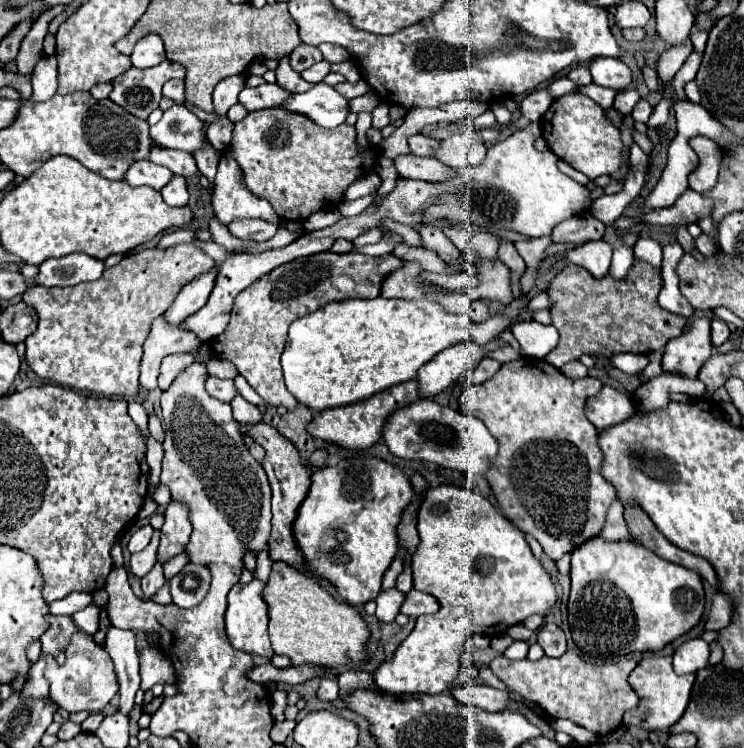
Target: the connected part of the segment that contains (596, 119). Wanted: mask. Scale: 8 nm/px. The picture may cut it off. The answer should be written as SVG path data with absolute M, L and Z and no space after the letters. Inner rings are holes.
M574 92L556 98L550 110L540 118L542 136L548 148L574 170L586 174L590 180L600 176L612 176L622 166L622 140L620 130L606 118L604 110L588 96Z

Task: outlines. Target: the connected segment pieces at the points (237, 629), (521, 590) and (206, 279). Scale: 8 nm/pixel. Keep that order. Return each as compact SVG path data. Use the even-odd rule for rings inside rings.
M238 582L232 586L228 594L228 610L226 610L226 634L228 640L234 648L250 652L250 654L260 654L260 656L272 656L270 640L268 640L268 606L264 600L264 582L248 582L242 584Z
M454 484L428 488L418 510L418 534L420 544L416 554L412 554L414 588L436 596L440 602L440 610L436 614L416 618L414 630L398 646L392 660L384 662L376 670L374 682L380 690L390 694L440 694L448 690L448 686L460 672L466 642L472 634L500 632L500 626L506 628L520 624L534 614L548 616L552 614L558 600L552 578L534 558L528 542L524 540L524 532L516 528L512 520L508 520L482 494Z
M216 268L212 272L208 272L208 274L202 274L202 276L194 278L194 282L186 284L182 288L182 294L178 294L178 298L174 300L174 304L166 310L164 320L168 324L180 324L188 316L192 316L194 312L198 312L206 304L210 292L212 292L214 278L216 278Z

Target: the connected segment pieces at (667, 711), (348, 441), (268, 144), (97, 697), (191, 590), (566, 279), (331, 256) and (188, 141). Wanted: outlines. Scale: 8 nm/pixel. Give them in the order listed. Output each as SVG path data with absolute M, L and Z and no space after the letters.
M648 656L642 662L638 662L638 666L630 674L628 682L634 688L634 692L638 694L640 704L634 710L624 714L624 724L626 726L640 726L646 730L668 732L682 718L682 714L690 702L694 674L678 676L672 670L672 656Z
M410 380L410 382L404 382L404 384L392 386L390 390L384 390L382 394L374 394L374 398L362 400L358 404L350 404L350 406L320 412L310 422L310 434L314 434L314 438L322 438L324 442L334 442L334 444L344 446L344 448L364 450L364 448L374 446L382 438L382 430L386 426L386 420L396 412L398 406L404 406L406 402L416 402L420 398L422 398L422 394L420 394L418 380Z
M266 108L266 110L248 112L246 118L242 118L240 122L234 124L232 140L222 154L226 154L226 158L232 158L238 162L238 166L244 174L246 188L254 196L266 198L282 220L302 222L310 214L342 202L348 186L354 184L358 178L362 178L366 174L366 170L370 172L374 168L374 164L380 158L380 148L370 144L364 152L358 150L354 126L342 124L334 130L326 130L326 128L314 124L304 114L290 112L286 108Z
M76 632L70 638L70 644L64 650L64 664L58 664L58 660L50 654L44 656L46 668L44 676L50 684L50 698L58 702L68 712L100 712L116 694L118 684L116 684L116 674L114 674L114 664L106 650L102 650L100 644L94 642L94 638L86 632Z
M188 562L174 578L170 578L172 602L180 608L198 606L210 588L210 568L206 564Z
M634 260L632 270L622 282L614 282L610 276L596 280L582 266L566 266L548 288L548 296L554 302L554 306L550 308L552 324L560 332L560 342L546 356L546 362L560 368L570 360L578 360L582 354L648 354L658 348L664 348L670 338L676 338L684 332L688 320L670 314L658 306L656 298L660 288L660 274L640 260Z
M330 250L286 262L280 268L274 268L264 278L260 278L258 284L246 288L242 294L236 296L228 328L218 338L212 340L214 354L222 360L230 360L238 368L238 372L248 380L248 384L262 396L266 404L294 410L298 400L286 390L282 366L280 366L280 354L284 352L284 342L290 324L328 302L344 300L346 296L350 296L340 292L330 282L334 274L348 274L354 278L356 290L352 296L378 298L382 290L382 282L400 266L402 260L396 258L394 254L368 256L360 252L336 254Z
M172 106L162 120L150 128L150 136L158 146L194 152L202 146L202 120L186 106Z

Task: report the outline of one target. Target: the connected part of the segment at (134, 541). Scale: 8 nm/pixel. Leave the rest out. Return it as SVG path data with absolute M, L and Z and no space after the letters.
M142 526L140 530L136 530L128 542L128 550L134 554L134 552L142 552L148 544L150 544L150 538L152 538L152 526Z

